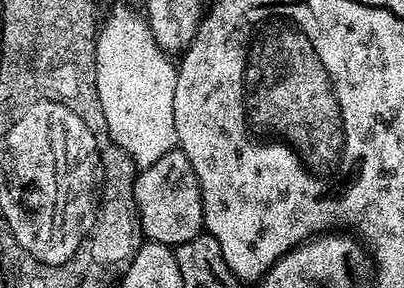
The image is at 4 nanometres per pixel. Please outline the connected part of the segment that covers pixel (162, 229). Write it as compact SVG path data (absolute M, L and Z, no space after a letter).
M175 147L170 149L152 167L141 170L134 178L134 208L138 214L141 232L149 241L161 245L183 245L203 232L202 192L192 171L192 163Z

